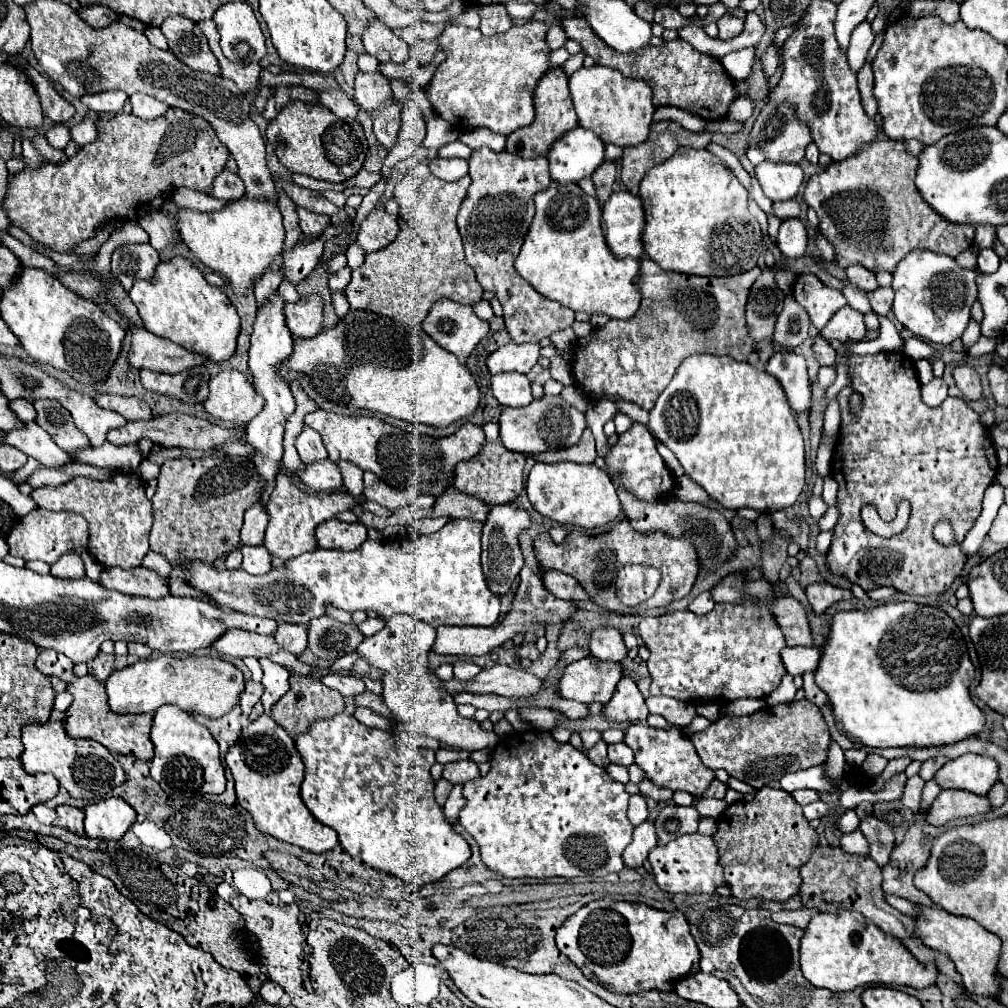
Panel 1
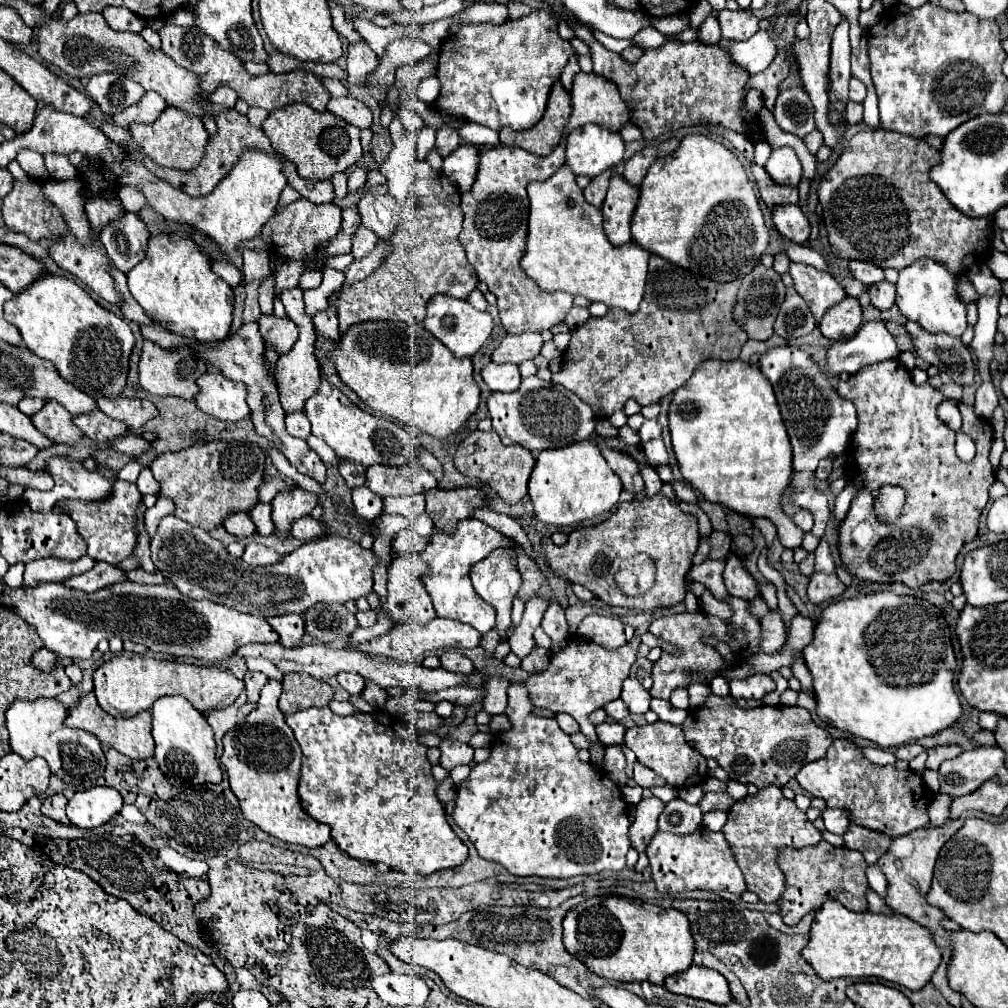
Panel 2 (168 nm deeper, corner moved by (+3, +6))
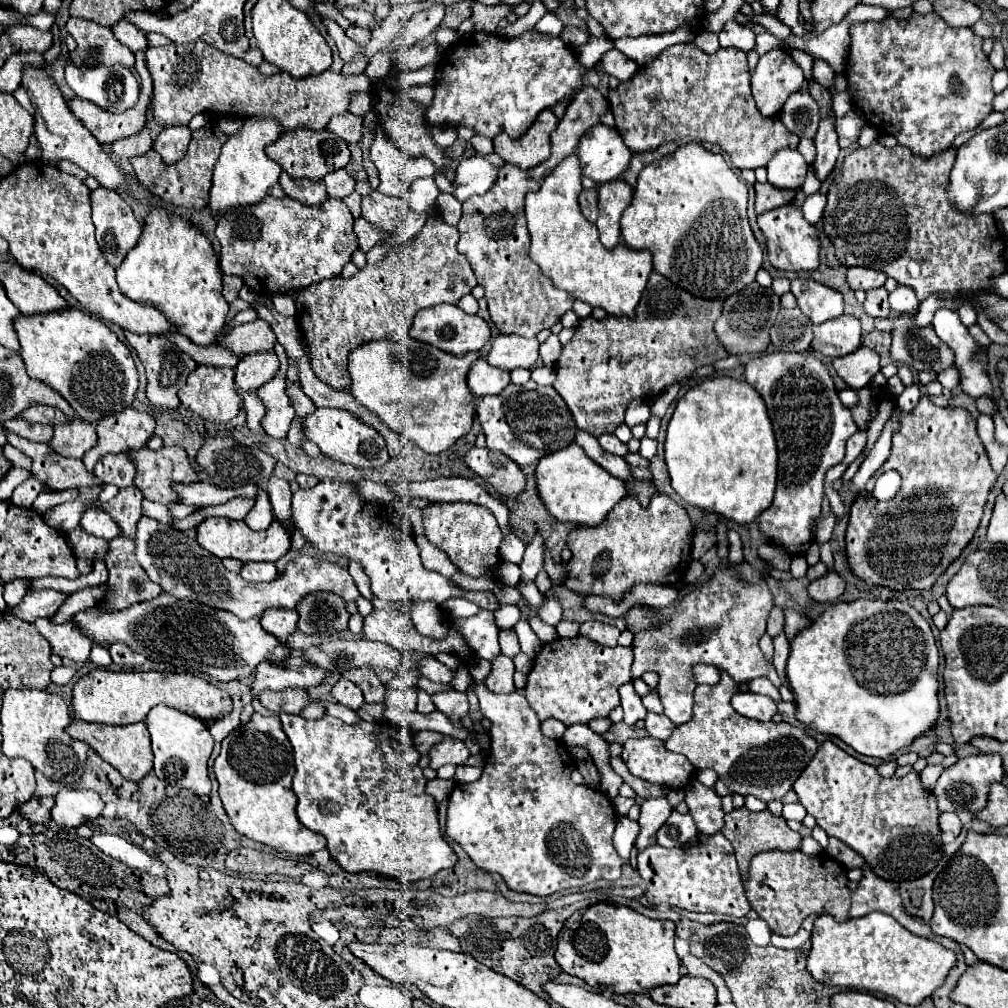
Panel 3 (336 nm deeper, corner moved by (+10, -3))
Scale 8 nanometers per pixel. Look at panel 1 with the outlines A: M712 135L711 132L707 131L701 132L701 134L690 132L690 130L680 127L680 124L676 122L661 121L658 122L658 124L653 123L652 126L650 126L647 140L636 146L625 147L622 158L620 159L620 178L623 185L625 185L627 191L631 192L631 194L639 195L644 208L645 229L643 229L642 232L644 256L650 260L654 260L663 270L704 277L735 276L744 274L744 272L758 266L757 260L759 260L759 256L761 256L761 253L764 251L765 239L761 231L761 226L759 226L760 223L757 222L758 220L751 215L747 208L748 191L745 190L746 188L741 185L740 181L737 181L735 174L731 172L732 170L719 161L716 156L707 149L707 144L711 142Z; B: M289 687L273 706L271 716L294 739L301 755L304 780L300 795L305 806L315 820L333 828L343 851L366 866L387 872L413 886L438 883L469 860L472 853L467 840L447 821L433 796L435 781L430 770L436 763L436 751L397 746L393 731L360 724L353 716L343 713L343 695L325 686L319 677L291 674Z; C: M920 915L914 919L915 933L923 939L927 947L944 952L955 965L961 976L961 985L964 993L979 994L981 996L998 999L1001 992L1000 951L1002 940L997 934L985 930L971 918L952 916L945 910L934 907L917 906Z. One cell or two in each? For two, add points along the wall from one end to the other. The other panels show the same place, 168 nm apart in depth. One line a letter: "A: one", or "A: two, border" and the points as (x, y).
A: two, border (706, 148), (680, 146), (667, 159), (657, 163), (642, 178), (639, 185), (639, 194)
B: two, border (342, 713), (335, 713), (330, 717), (315, 719), (305, 731), (294, 739)
C: one

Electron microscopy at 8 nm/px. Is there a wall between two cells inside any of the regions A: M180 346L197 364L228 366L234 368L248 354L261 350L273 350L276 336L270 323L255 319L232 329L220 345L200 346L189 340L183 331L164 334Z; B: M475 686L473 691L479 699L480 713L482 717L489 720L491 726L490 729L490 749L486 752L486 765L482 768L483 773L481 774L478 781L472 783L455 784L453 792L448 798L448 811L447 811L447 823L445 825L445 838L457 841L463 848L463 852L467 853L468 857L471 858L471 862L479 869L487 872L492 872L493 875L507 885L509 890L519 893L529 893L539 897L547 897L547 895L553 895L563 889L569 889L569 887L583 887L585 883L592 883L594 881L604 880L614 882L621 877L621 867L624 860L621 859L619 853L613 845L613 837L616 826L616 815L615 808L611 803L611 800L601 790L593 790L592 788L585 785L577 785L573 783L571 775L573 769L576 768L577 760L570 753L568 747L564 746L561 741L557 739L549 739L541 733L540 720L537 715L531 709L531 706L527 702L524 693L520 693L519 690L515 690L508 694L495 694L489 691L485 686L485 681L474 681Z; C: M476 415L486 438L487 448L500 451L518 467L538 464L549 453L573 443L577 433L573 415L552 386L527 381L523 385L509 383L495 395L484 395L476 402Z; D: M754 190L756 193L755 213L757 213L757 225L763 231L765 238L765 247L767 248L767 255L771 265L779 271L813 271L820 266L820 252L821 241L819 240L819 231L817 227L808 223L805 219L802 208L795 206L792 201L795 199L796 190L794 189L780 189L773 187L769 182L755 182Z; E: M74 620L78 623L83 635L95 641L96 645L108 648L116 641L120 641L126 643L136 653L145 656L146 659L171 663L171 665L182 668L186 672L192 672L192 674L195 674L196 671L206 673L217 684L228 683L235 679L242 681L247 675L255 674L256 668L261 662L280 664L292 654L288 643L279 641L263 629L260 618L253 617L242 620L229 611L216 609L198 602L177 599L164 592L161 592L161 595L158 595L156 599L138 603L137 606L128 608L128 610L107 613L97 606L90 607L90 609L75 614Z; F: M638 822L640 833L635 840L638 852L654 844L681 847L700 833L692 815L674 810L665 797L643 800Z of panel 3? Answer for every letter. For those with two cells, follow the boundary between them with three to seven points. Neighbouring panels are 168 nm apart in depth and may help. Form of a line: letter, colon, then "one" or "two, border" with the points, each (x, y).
A: two, border (219, 345), (237, 353), (248, 353)
B: one
C: one
D: two, border (791, 202), (774, 208), (758, 214)
E: one
F: two, border (674, 810), (656, 832), (655, 838), (657, 843)

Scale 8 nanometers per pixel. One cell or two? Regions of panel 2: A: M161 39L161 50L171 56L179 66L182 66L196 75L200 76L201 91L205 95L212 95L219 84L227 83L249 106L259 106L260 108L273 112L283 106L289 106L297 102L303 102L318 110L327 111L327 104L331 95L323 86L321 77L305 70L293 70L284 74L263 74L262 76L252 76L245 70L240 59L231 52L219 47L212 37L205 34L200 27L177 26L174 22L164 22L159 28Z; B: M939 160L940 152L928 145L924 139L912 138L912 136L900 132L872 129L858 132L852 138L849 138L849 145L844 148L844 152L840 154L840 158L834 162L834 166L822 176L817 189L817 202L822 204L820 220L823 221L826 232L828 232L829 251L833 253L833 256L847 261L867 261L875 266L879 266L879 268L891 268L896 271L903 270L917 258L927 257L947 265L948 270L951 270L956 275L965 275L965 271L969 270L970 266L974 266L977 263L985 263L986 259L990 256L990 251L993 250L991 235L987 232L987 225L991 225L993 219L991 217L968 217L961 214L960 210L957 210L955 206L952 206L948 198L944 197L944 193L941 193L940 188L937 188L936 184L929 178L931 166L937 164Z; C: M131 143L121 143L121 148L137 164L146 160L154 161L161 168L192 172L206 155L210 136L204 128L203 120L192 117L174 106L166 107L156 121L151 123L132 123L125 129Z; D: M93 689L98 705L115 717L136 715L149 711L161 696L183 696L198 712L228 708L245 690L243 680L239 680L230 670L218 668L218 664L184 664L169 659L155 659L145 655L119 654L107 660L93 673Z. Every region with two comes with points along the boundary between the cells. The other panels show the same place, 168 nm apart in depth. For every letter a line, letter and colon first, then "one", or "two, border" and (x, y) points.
A: one
B: one
C: one
D: one

